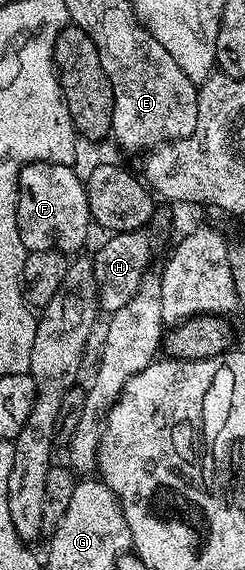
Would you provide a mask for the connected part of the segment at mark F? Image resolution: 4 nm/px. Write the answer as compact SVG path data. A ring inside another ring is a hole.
M44 160L34 164L25 164L17 179L17 225L19 226L19 238L23 242L26 253L42 252L56 248L58 252L66 254L80 253L85 239L91 229L91 217L89 215L89 203L85 193L85 181L79 175L73 173L74 169L67 164L52 164Z

